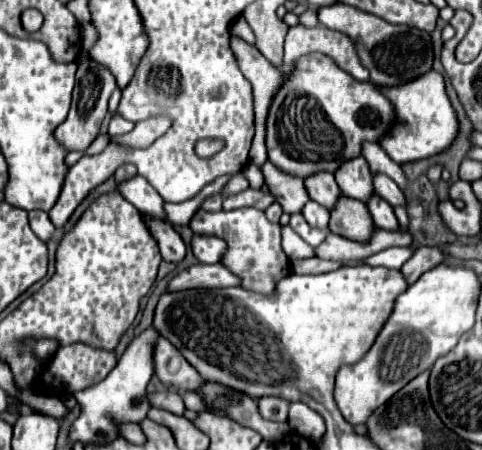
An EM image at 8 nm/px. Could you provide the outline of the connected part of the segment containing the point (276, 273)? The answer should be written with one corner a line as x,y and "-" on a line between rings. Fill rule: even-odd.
252,207
216,213
198,211
190,221
190,229
194,233
216,235
226,241
228,249
222,257
222,265
236,277
240,277
240,287
248,291
274,293
276,283
288,275
288,257
280,245
280,225
268,223
264,211
256,211

